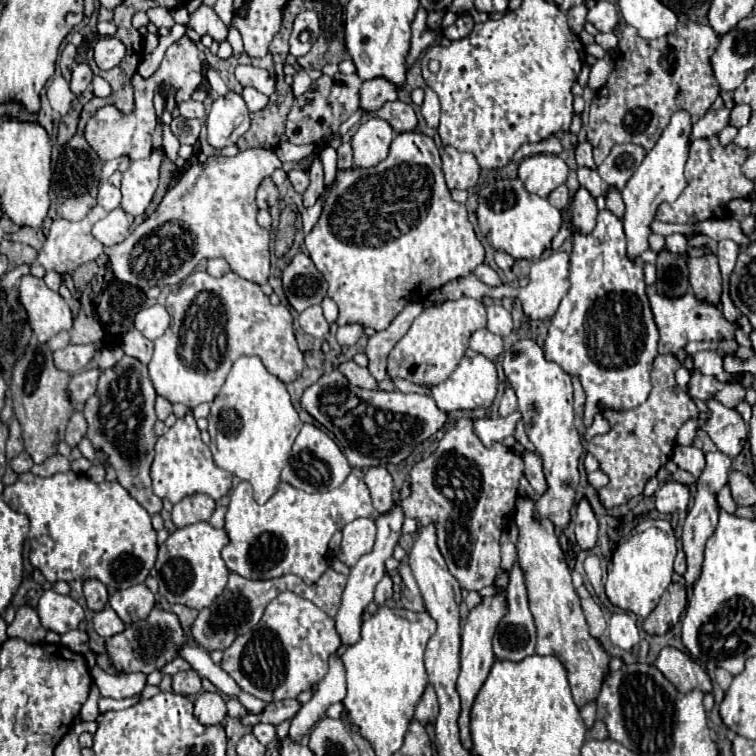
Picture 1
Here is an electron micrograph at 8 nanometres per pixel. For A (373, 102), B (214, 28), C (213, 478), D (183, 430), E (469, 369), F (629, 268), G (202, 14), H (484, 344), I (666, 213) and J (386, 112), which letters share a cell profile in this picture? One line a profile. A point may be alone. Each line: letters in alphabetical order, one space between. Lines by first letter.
A
B G
C D
E
F
H
I
J

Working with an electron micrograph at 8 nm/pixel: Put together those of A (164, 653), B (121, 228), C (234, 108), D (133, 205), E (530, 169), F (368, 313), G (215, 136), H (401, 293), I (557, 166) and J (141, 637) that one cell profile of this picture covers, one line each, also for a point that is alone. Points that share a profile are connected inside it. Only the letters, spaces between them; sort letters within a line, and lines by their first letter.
A J
B
C G
D
E I
F H

